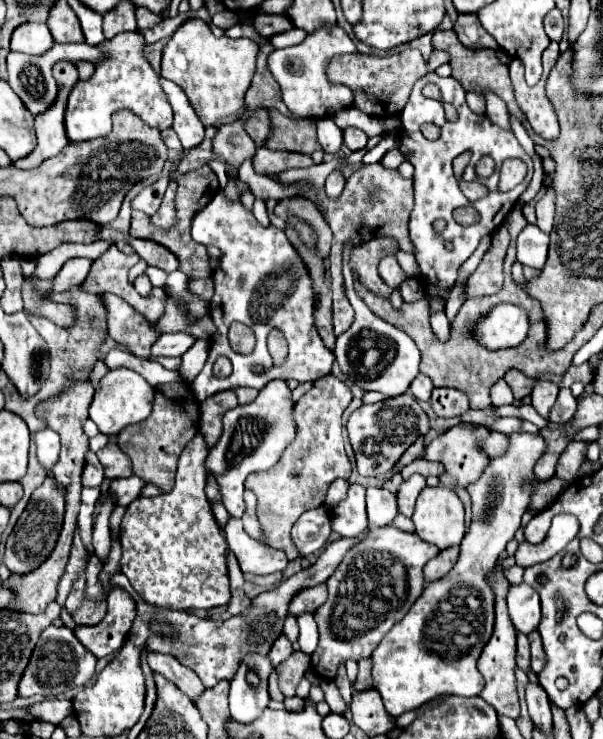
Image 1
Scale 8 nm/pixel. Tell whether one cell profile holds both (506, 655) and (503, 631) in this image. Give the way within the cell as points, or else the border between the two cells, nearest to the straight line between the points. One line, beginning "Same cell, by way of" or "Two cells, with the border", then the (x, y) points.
Same cell, by way of (504, 643)

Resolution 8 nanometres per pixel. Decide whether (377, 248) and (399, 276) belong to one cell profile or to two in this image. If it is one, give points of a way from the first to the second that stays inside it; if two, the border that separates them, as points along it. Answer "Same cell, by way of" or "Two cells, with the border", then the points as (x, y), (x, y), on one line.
Two cells, with the border (393, 290), (380, 277), (378, 265), (382, 257), (395, 255)

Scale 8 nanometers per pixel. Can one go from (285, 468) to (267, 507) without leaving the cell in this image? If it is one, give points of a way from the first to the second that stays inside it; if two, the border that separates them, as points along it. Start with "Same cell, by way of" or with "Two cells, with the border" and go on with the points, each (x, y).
Same cell, by way of (277, 488)

